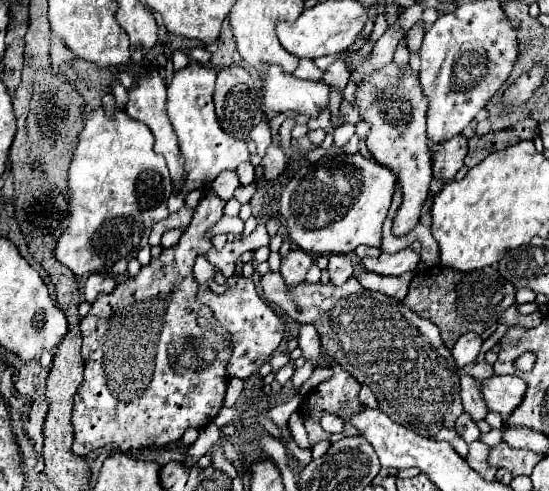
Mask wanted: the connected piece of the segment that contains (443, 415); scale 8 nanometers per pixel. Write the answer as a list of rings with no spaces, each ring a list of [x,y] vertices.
[[[268,272],[260,280],[264,298],[280,306],[296,322],[314,322],[320,338],[322,350],[328,358],[334,358],[346,372],[358,378],[360,384],[370,386],[378,400],[378,408],[386,412],[394,422],[400,422],[408,430],[420,436],[436,436],[442,428],[454,428],[456,418],[462,414],[460,402],[460,376],[456,374],[456,362],[446,346],[442,346],[440,330],[432,322],[418,318],[406,306],[386,294],[370,292],[360,286],[356,278],[350,278],[342,286],[332,284],[308,284],[302,282],[294,288],[286,288],[280,272]]]

